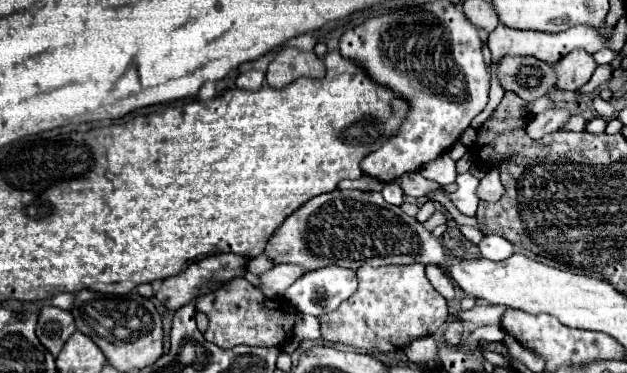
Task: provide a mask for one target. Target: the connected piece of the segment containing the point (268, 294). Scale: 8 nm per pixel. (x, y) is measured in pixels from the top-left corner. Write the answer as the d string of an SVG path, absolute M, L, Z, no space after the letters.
M278 265L266 273L262 273L260 285L258 289L262 291L262 295L266 299L274 299L274 297L282 297L286 287L290 287L298 277L302 275L302 271L298 271L298 267L292 265Z

